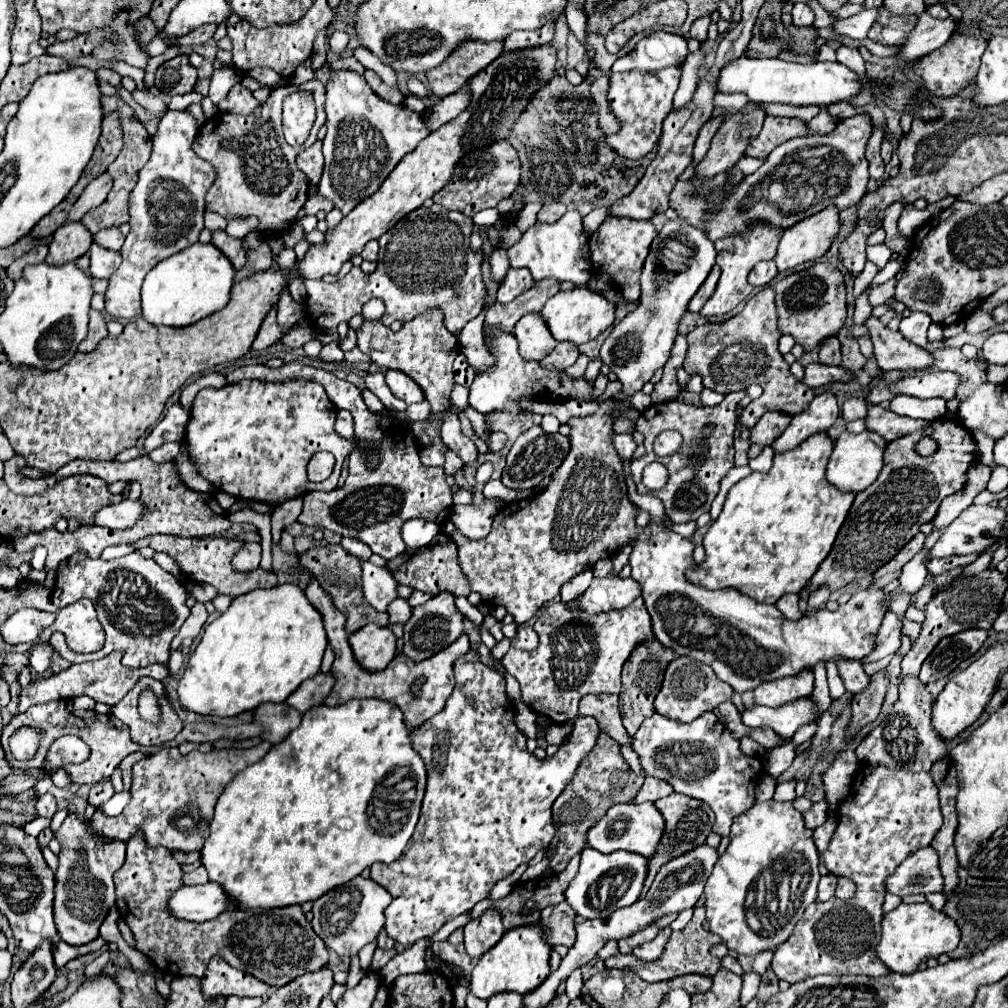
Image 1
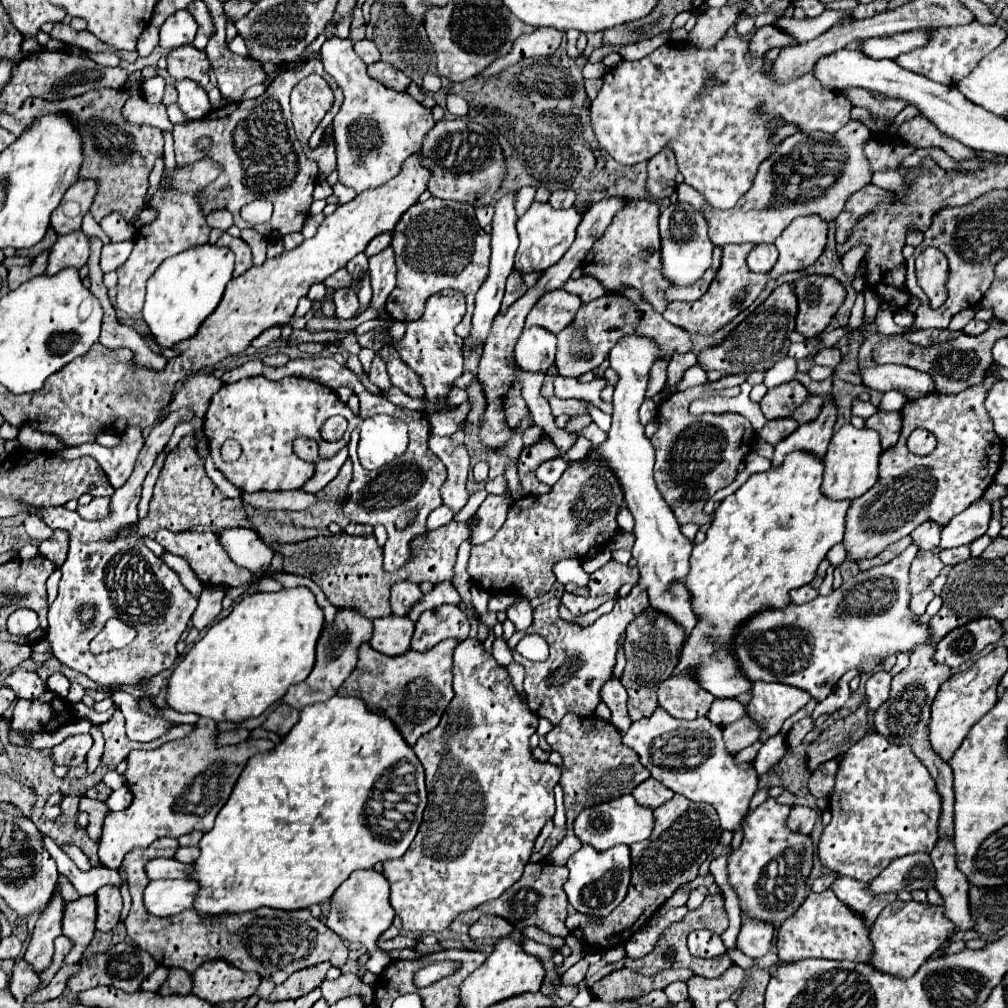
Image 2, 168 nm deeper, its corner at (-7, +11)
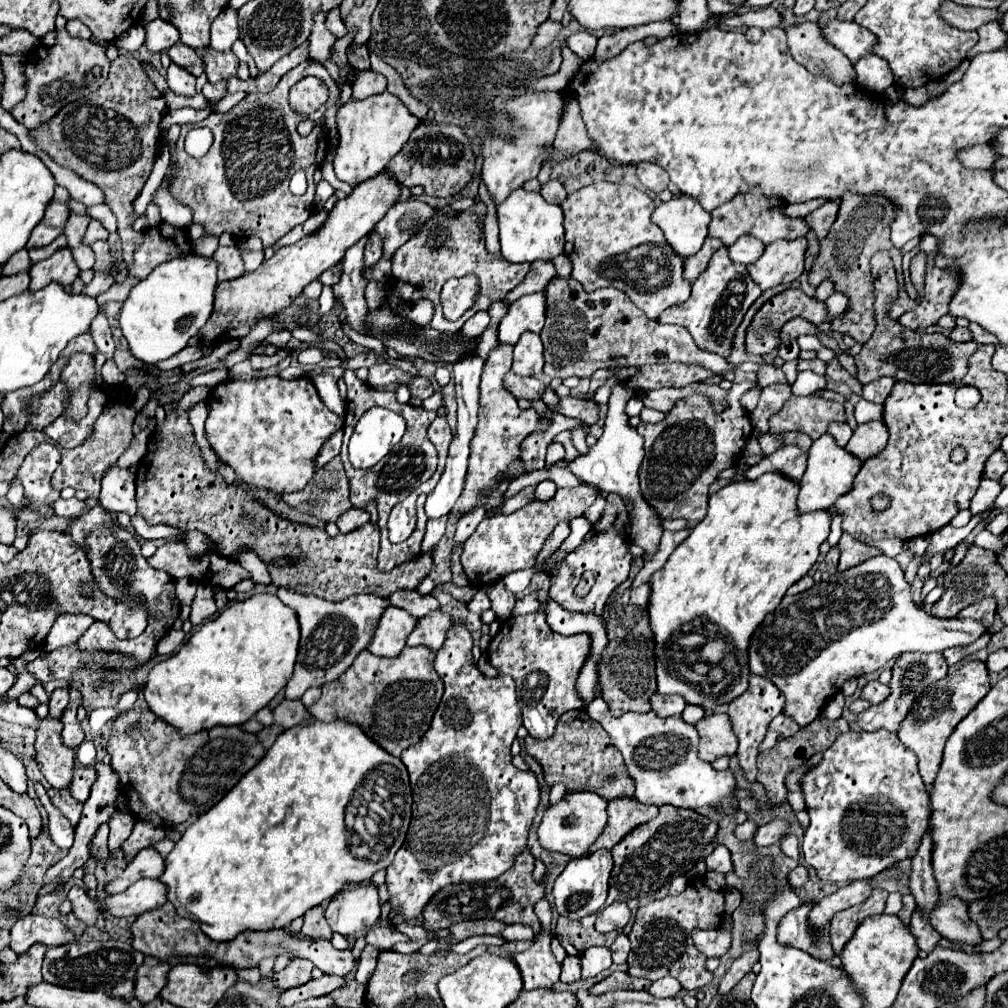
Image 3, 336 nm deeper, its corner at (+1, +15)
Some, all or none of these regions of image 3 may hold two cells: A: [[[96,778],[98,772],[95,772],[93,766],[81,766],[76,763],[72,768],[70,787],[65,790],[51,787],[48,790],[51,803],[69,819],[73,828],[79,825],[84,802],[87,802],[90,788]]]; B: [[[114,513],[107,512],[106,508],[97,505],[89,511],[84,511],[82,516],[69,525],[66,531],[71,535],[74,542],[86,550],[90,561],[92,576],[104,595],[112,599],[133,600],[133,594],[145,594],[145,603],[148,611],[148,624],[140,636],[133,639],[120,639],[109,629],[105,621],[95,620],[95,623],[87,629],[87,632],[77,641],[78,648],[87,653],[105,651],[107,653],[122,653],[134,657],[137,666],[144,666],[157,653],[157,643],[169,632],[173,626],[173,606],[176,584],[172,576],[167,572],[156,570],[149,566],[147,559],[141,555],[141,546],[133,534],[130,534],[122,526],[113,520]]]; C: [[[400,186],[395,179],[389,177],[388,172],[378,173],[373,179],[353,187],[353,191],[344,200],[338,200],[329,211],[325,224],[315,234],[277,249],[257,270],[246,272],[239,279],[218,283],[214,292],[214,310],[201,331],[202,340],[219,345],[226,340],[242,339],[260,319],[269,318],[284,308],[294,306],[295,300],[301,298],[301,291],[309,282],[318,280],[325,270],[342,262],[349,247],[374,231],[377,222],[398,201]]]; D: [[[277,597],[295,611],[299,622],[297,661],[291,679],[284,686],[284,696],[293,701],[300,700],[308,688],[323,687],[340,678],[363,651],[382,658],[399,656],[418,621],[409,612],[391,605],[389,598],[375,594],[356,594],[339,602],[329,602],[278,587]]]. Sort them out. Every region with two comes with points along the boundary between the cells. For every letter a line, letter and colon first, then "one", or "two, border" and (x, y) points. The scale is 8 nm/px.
A: two, border (65, 790), (73, 798), (82, 805)
B: one
C: one
D: two, border (391, 605), (379, 617), (371, 640), (367, 645), (368, 650)

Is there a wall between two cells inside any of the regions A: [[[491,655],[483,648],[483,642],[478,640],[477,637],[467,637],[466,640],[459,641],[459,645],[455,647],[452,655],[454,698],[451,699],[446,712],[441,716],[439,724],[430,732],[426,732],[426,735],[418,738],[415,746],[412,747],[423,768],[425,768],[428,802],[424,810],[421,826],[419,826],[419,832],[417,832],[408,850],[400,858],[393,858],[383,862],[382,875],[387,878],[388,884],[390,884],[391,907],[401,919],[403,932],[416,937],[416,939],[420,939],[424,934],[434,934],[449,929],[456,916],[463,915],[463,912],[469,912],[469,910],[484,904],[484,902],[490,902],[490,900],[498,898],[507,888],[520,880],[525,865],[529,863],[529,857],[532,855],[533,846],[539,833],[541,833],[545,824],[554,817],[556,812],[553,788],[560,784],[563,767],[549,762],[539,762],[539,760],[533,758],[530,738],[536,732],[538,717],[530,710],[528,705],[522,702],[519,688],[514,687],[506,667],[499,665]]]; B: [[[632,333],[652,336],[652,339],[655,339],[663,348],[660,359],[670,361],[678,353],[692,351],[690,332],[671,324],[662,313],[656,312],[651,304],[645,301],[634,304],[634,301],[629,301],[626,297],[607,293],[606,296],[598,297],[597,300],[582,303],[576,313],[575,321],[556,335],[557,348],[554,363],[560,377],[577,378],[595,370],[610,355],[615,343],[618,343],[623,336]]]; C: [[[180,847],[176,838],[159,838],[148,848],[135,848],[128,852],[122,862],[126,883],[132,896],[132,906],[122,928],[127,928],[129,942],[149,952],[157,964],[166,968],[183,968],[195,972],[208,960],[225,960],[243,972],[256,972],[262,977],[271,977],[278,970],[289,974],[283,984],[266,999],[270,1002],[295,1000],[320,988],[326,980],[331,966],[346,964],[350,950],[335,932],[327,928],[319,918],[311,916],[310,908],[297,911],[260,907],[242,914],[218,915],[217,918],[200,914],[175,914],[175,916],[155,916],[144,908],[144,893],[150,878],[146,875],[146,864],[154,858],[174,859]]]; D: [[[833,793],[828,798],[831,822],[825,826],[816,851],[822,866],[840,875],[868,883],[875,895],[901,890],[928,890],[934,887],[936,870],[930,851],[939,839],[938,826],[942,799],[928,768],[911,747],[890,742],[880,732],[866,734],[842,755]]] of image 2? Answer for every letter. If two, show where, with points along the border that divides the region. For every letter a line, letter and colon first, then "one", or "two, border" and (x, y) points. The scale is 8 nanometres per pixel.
A: one
B: one
C: two, border (332, 965), (327, 961), (321, 961), (314, 965), (303, 967), (289, 975)
D: two, border (929, 853), (917, 850), (910, 854), (900, 855), (868, 883)

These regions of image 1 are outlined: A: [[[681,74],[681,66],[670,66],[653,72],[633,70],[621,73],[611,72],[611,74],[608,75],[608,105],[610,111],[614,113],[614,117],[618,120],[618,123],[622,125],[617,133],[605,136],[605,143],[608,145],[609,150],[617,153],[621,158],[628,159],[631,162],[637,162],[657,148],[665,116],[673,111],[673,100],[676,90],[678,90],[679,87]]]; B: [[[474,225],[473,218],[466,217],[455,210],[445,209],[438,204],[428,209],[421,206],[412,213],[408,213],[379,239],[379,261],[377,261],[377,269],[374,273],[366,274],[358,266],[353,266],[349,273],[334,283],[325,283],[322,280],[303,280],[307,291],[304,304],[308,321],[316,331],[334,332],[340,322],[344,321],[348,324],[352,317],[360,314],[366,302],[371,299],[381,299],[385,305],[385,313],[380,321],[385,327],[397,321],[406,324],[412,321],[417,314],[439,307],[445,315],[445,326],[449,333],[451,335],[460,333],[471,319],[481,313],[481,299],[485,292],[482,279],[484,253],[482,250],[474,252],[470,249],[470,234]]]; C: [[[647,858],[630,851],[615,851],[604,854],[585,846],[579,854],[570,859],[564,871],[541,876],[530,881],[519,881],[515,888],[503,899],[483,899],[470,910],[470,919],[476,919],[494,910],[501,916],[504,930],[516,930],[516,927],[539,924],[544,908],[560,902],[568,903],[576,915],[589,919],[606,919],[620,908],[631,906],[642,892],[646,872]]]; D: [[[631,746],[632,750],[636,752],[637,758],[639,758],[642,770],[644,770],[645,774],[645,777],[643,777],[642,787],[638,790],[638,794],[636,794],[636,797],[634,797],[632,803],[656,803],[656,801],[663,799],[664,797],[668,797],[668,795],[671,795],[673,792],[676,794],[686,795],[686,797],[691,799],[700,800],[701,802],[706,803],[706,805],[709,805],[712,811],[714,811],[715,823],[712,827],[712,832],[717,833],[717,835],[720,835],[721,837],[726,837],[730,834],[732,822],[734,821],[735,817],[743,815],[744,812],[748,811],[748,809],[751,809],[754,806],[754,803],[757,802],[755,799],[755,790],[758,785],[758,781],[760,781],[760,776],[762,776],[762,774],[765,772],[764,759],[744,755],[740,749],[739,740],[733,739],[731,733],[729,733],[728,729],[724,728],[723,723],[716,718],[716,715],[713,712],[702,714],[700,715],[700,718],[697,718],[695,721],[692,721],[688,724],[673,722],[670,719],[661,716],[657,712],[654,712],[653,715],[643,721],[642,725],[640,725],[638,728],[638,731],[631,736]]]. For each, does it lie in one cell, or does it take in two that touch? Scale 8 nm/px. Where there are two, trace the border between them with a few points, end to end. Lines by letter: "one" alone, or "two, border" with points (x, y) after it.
A: one
B: one
C: two, border (579, 854), (575, 875), (563, 891), (565, 901)
D: two, border (645, 776), (648, 775), (665, 781), (673, 791)

